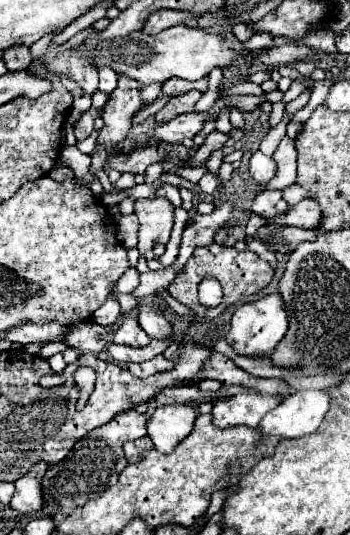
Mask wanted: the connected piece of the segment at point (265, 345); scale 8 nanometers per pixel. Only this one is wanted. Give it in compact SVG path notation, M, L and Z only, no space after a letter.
M270 293L258 301L240 305L232 315L232 325L226 335L226 341L234 347L240 355L266 355L274 351L274 347L284 339L290 325L290 317L286 313L286 305L282 305L282 295Z

